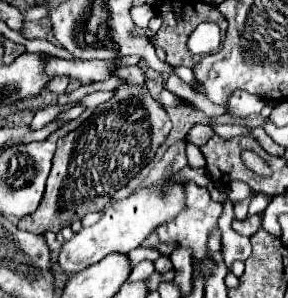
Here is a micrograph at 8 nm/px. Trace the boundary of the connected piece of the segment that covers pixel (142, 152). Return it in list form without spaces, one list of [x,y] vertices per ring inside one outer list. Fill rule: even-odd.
[[[125,67],[115,75],[125,77],[127,83],[115,89],[115,97],[99,105],[79,129],[57,141],[43,199],[35,213],[19,219],[19,229],[35,235],[43,235],[47,231],[59,233],[63,227],[81,221],[87,213],[103,211],[113,193],[125,187],[139,169],[155,157],[157,147],[169,135],[171,121],[165,117],[165,109],[161,109],[161,105],[151,97],[141,69]]]

